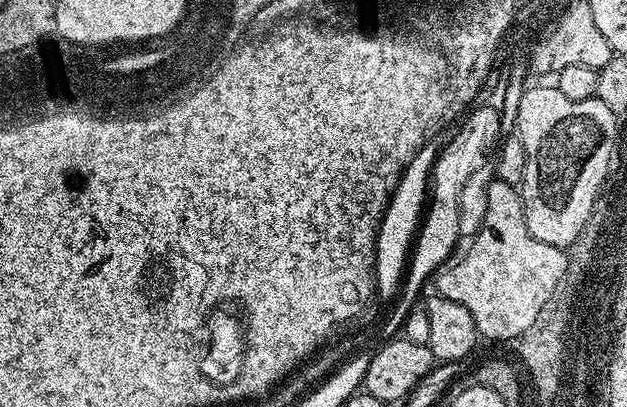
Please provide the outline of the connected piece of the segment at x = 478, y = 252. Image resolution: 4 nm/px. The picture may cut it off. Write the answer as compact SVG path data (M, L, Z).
M516 186L510 191L483 191L483 201L485 216L481 219L481 228L478 229L473 244L466 249L465 256L454 267L446 266L436 272L436 294L447 301L455 301L455 305L463 305L463 309L471 313L477 326L477 334L482 340L517 341L525 330L531 329L542 318L547 297L562 286L561 278L564 277L565 270L570 270L571 264L562 248L547 245L547 241L539 241L539 237L531 237L531 229L527 229L521 192Z

